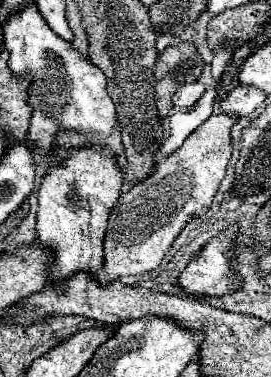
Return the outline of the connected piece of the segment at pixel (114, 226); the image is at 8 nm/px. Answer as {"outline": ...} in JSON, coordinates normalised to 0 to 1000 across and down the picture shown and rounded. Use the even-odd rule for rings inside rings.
{"outline":[[[786,302],[690,361],[661,398],[594,424],[542,477],[498,488],[476,509],[439,520],[439,536],[402,573],[380,647],[380,711],[358,727],[365,753],[410,753],[424,737],[454,732],[572,721],[683,594],[771,557],[808,483],[830,467],[830,446],[852,424],[845,350],[867,318],[875,313],[830,302]]]}

